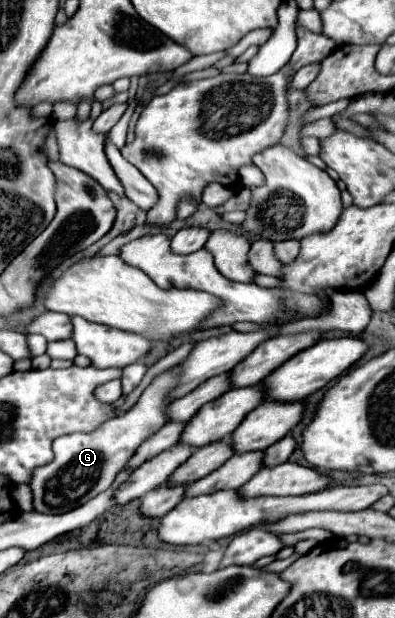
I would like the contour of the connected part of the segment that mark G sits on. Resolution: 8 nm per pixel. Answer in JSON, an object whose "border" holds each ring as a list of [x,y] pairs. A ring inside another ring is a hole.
{"border":[[[176,365],[156,375],[130,411],[110,421],[104,421],[98,429],[90,433],[58,437],[54,441],[54,461],[34,469],[32,479],[28,483],[32,489],[34,511],[66,513],[66,509],[76,509],[78,505],[90,501],[90,497],[96,497],[98,493],[106,491],[114,483],[114,477],[126,467],[130,457],[136,453],[138,445],[142,445],[146,437],[152,437],[158,429],[162,429],[162,425],[168,423],[166,413],[170,405],[170,391],[174,389],[174,385],[178,385],[178,373],[182,371]]]}

